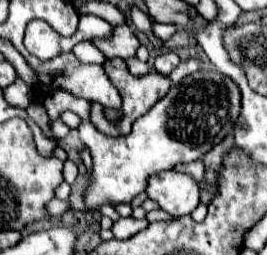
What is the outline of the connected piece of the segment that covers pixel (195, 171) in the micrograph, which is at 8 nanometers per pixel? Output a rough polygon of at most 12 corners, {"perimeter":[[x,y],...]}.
{"perimeter":[[200,159],[182,163],[174,169],[204,179],[204,163]]}

